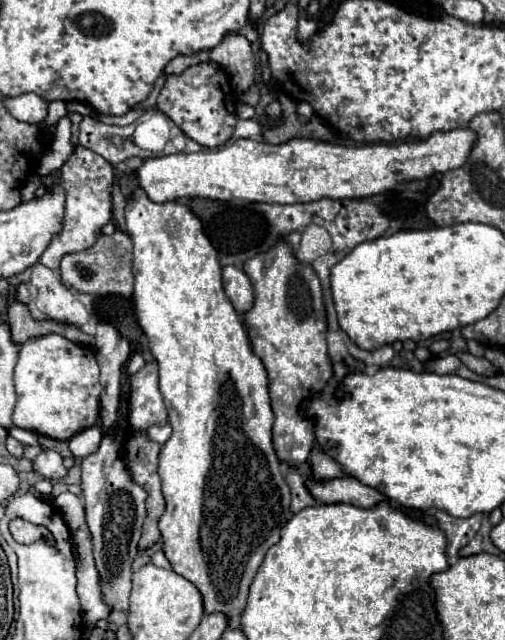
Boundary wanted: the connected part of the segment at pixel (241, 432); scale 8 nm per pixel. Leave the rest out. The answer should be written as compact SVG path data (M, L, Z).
M136 190L134 192L134 200L128 202L126 206L126 230L134 242L134 264L132 264L132 272L134 272L134 304L136 304L136 318L138 324L142 328L142 332L148 336L148 348L154 356L154 360L158 362L158 370L160 370L160 392L164 396L164 404L168 410L168 422L172 426L172 436L164 442L162 450L160 450L160 464L158 464L158 474L162 480L162 494L166 500L166 508L164 514L158 520L158 530L162 534L162 550L172 566L172 570L180 576L184 576L186 580L190 580L198 592L202 594L204 600L204 612L206 614L224 614L228 620L236 620L240 618L240 614L246 608L246 600L248 600L248 588L250 582L258 570L258 566L264 560L264 554L270 546L274 546L280 538L280 528L282 524L288 520L288 506L290 506L290 488L282 476L280 470L280 460L276 456L276 450L272 446L272 422L274 422L274 414L270 410L270 398L268 398L268 376L266 376L266 368L262 366L260 358L252 352L250 348L250 340L248 334L232 306L232 302L228 300L228 296L224 294L222 288L222 268L220 262L216 258L216 250L210 244L210 240L206 238L200 220L188 210L188 206L178 204L178 202L166 202L166 204L154 204L146 198L144 190Z

